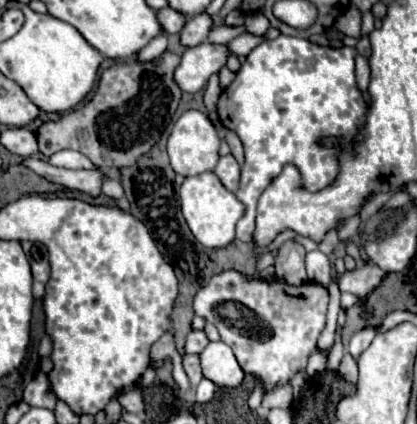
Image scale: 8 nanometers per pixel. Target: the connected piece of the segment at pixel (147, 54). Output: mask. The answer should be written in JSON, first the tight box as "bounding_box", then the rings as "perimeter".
{"bounding_box":[138,34,168,62],"perimeter":[[[164,34],[157,36],[150,41],[150,44],[148,44],[146,48],[140,50],[140,54],[138,54],[138,62],[152,62],[152,60],[158,60],[158,58],[164,54],[167,45],[168,39]]]}

